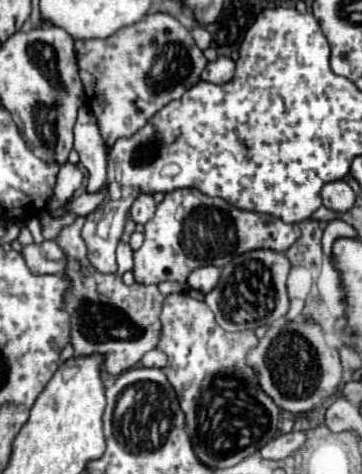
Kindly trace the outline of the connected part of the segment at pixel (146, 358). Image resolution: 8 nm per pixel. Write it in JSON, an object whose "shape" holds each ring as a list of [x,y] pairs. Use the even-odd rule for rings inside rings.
{"shape":[[[158,348],[146,352],[142,356],[142,366],[148,366],[148,368],[164,368],[166,366],[166,354],[160,352]]]}

